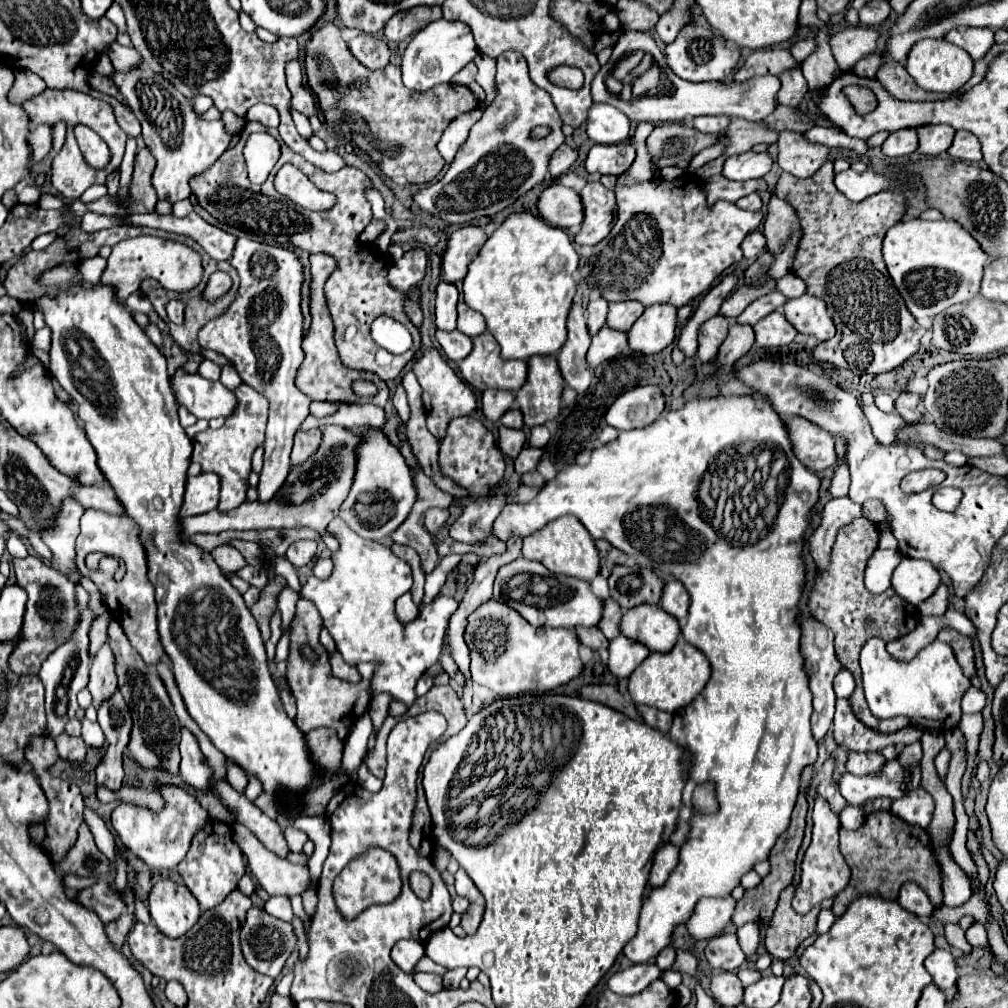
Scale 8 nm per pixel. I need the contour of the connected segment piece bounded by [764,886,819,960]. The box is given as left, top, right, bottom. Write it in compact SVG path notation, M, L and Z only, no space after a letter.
M788 886L778 900L772 924L766 930L764 946L772 958L788 960L794 956L798 944L816 932L816 919L819 908L813 908L808 914L800 915L792 910L790 902L794 896L794 886Z

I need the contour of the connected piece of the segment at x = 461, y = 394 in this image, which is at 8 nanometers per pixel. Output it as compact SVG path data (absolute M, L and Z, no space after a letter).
M436 348L422 350L420 358L414 360L414 374L422 386L422 400L426 406L426 420L428 420L428 430L436 436L442 438L446 434L446 426L452 418L456 416L466 416L476 410L476 396L474 392L456 376L456 372L444 362L444 358L438 354Z

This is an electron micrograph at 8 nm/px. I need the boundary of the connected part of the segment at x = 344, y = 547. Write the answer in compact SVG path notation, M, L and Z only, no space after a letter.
M336 516L336 520L332 520L328 524L328 532L332 532L338 542L340 548L332 554L334 560L334 570L332 576L328 576L328 580L320 580L316 576L310 576L306 580L306 584L300 590L302 598L308 598L316 604L324 628L332 634L344 662L380 662L378 670L374 672L372 678L372 686L370 692L378 694L378 692L388 692L394 696L394 700L403 702L408 708L413 704L416 699L416 680L418 674L422 674L426 668L430 668L432 664L436 664L440 652L442 652L442 644L444 644L444 632L448 628L448 620L454 614L454 610L458 608L456 598L452 596L440 596L436 598L436 602L432 602L430 606L426 606L420 616L416 620L412 620L410 624L402 624L398 622L396 614L394 614L394 602L396 598L400 598L402 594L406 594L412 586L412 570L410 564L400 560L398 556L392 554L392 550L388 546L382 546L374 540L364 540L360 538L356 532L352 532L344 520L340 520Z

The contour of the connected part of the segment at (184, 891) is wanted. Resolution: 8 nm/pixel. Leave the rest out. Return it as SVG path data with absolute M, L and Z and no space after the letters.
M160 880L150 890L148 900L152 920L168 938L184 936L200 918L198 900L184 884Z

